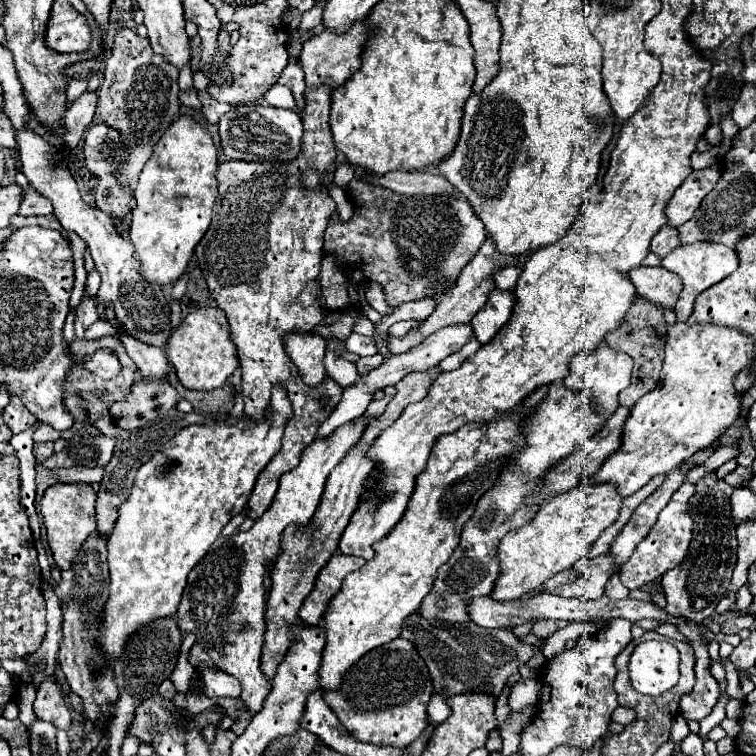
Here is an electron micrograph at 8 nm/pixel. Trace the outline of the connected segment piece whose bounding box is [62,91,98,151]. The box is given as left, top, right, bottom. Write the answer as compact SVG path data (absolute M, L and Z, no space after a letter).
M86 91L64 113L64 135L62 135L62 143L64 143L66 151L72 151L80 143L82 135L86 133L88 125L94 119L96 101L98 101L96 95Z

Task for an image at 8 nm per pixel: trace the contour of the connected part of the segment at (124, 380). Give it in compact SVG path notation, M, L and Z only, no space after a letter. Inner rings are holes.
M108 335L97 340L75 337L70 345L70 355L73 359L76 359L78 363L76 363L76 367L68 373L66 381L64 381L64 395L66 395L64 401L66 401L68 411L72 411L72 415L76 415L76 421L86 423L86 427L88 427L88 425L94 425L94 421L96 421L106 409L110 409L110 403L112 403L114 399L124 399L124 395L128 393L128 387L135 381L137 368L134 362L129 359L129 357L126 357L127 353L117 335ZM99 348L113 348L113 351L115 351L122 365L121 372L115 378L108 379L108 381L104 381L104 379L92 375L92 373L86 371L82 363L80 363L84 357L92 355L92 353ZM76 369L80 371L80 379L70 379L70 377L76 373ZM88 375L90 375L92 379L86 379Z

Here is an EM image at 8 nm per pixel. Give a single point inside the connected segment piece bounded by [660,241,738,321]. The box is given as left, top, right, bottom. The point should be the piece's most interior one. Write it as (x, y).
(700, 265)

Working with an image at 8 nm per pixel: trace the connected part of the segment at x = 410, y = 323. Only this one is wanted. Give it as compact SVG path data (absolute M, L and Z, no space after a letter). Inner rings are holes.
M408 319L408 321L398 321L398 323L394 323L392 327L390 327L390 335L396 335L396 337L400 337L400 335L406 335L416 323L420 323L418 319Z

